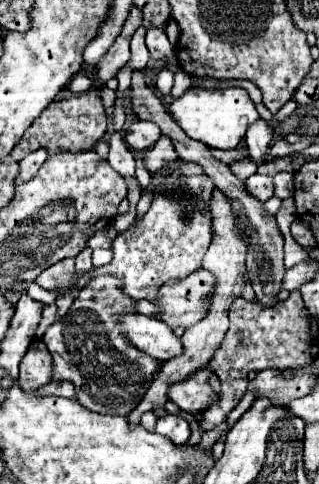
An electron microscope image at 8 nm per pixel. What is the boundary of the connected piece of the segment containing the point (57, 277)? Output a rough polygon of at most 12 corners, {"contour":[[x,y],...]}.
{"contour":[[74,259],[40,273],[36,283],[48,291],[78,289]]}

